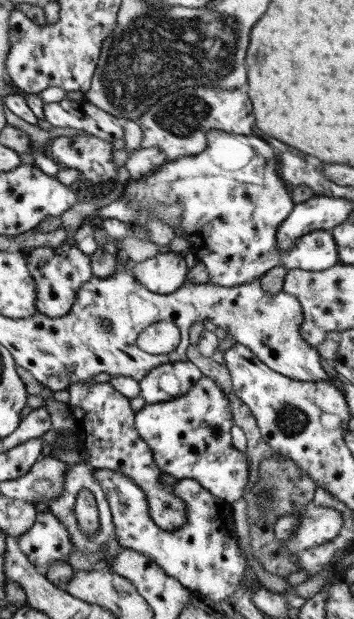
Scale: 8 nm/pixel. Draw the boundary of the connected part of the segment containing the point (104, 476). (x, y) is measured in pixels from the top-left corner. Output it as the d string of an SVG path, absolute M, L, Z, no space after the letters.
M95 468L91 473L105 494L114 534L122 548L147 555L167 576L178 580L191 592L211 599L211 602L218 603L235 593L246 562L237 546L230 502L212 496L195 480L179 479L170 487L170 492L183 499L187 522L177 530L161 529L149 516L147 498L123 472Z

